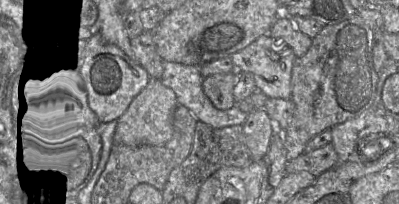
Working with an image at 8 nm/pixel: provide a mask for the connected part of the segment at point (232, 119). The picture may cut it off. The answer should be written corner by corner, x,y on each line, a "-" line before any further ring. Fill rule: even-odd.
164,60
162,66
161,83
175,93
178,103
187,108
199,122
213,128
244,124
248,114
236,105
228,110
219,110
211,103
203,91
204,78
199,67

